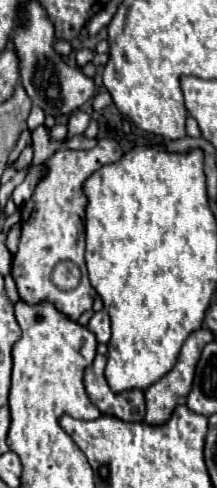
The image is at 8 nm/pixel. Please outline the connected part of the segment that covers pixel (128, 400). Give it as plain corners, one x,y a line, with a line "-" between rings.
96,355
92,367
86,369
84,375
84,387
90,397
90,401
108,415
114,415
124,421
142,421
144,419
144,393
140,389
130,389
122,393
114,393
108,387
108,381
104,377
106,357

